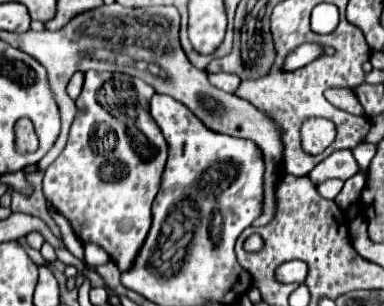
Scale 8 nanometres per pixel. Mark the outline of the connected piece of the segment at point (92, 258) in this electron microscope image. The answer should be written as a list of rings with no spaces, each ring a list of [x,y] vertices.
[[[84,244],[84,256],[86,256],[86,262],[94,268],[100,266],[100,264],[106,264],[110,260],[106,250],[100,248],[98,244]]]

